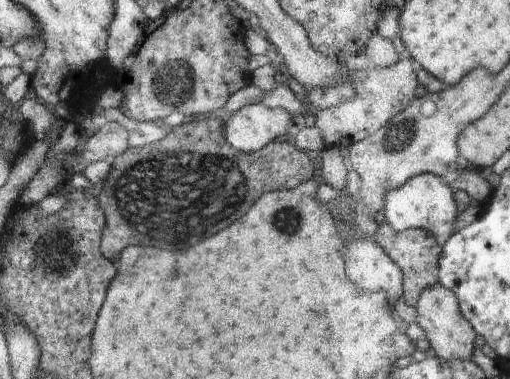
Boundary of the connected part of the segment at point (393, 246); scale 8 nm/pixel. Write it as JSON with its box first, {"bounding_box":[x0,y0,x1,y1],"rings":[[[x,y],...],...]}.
{"bounding_box":[373,220,442,306],"rings":[[[385,220],[378,223],[373,237],[390,254],[390,258],[405,272],[405,303],[408,306],[417,306],[422,291],[438,283],[439,258],[442,247],[437,238],[424,229],[394,230]]]}

